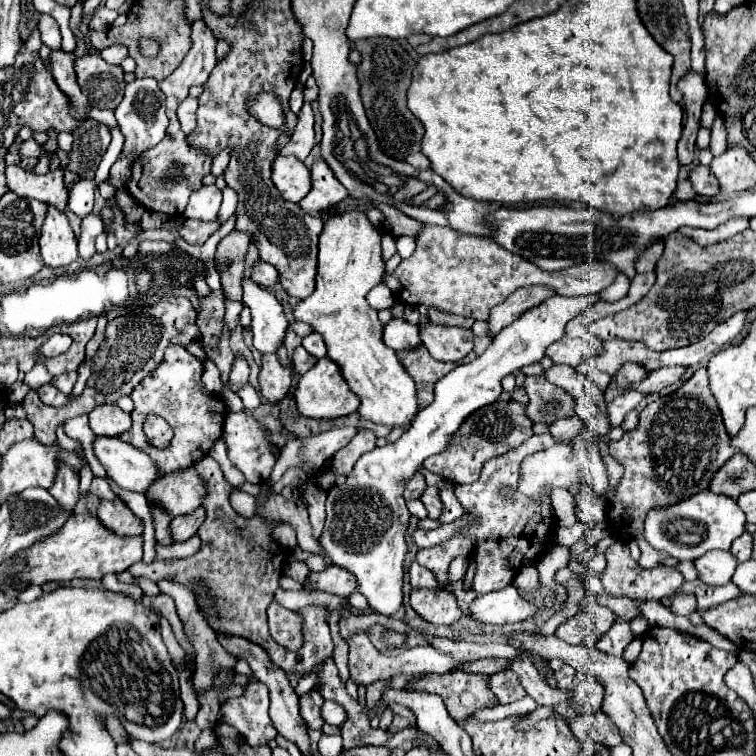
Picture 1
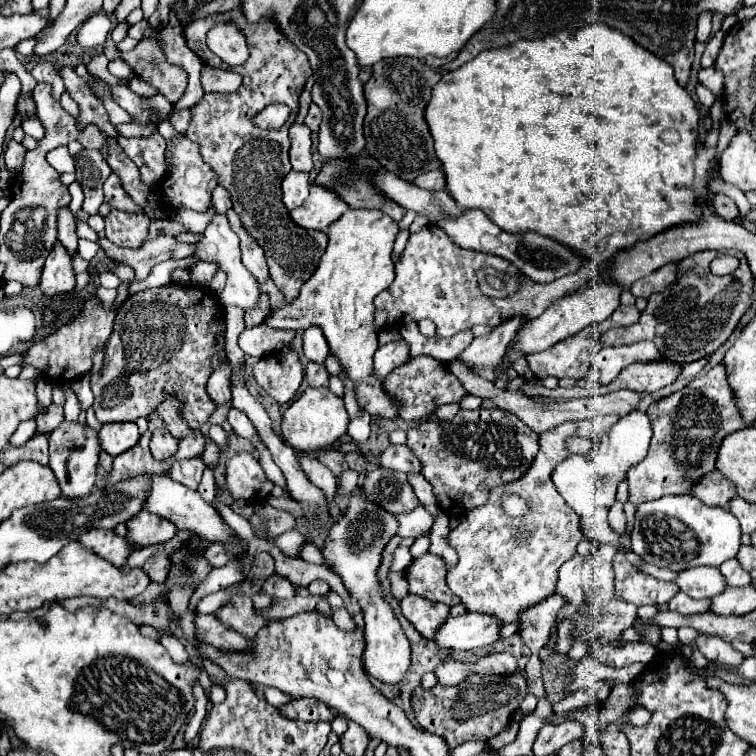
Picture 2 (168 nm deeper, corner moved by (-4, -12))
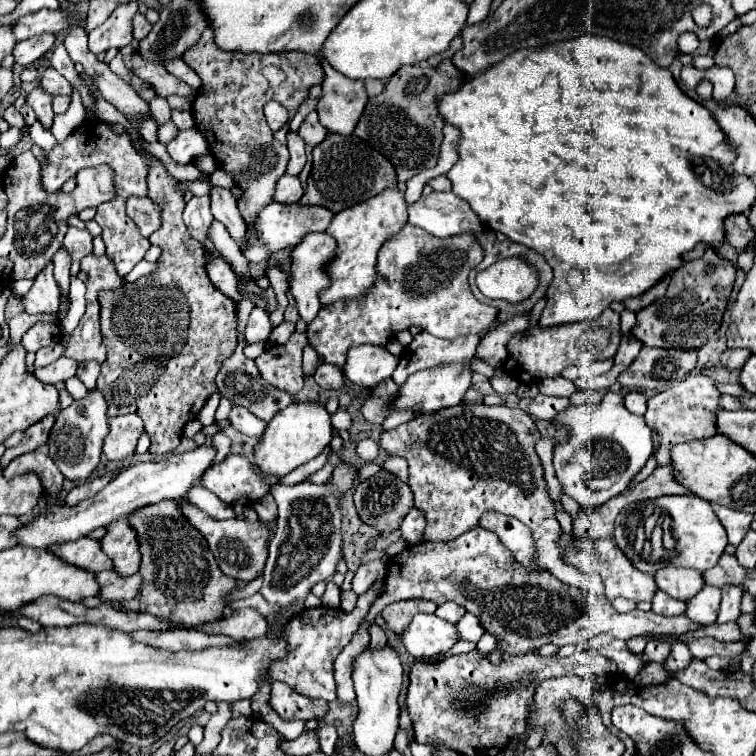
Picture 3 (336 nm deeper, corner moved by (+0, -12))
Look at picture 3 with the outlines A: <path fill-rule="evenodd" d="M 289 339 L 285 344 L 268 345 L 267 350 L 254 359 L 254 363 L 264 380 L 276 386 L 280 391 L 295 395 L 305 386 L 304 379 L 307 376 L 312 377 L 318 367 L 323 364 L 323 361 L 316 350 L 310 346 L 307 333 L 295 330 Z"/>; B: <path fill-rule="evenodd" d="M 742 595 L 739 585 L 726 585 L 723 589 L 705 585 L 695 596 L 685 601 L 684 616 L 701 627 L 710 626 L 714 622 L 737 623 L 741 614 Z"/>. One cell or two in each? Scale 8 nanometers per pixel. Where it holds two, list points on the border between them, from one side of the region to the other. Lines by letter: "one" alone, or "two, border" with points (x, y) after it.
A: two, border (308, 342), (301, 352), (301, 373), (303, 379)
B: two, border (721, 589), (719, 605), (716, 621)

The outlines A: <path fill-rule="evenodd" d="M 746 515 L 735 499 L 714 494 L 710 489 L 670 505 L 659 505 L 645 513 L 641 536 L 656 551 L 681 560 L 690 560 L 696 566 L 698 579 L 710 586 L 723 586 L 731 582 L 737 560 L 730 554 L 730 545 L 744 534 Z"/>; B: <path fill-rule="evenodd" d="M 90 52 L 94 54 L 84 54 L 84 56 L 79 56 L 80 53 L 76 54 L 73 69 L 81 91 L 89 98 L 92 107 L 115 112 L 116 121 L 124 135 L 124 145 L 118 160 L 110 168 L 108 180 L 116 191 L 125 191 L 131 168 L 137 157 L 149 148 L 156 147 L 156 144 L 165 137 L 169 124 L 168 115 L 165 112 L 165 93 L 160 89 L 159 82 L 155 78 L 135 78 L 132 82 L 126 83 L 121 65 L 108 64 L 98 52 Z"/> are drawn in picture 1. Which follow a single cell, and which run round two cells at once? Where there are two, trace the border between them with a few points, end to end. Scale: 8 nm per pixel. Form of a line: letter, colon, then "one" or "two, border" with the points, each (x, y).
A: two, border (728, 551), (706, 551), (692, 560)
B: two, border (127, 83), (123, 87), (123, 94), (114, 110)

